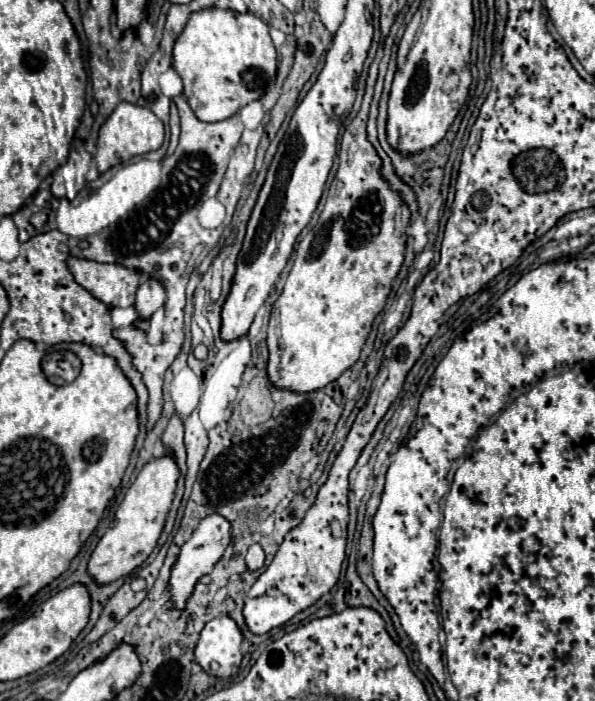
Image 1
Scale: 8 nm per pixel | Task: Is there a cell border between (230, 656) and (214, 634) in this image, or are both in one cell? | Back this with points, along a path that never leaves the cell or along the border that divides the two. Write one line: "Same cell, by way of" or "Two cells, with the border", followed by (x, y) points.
Same cell, by way of (228, 653), (222, 643)

